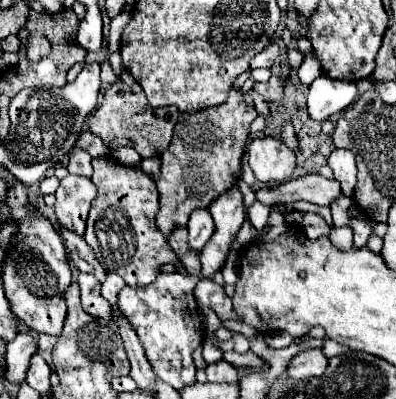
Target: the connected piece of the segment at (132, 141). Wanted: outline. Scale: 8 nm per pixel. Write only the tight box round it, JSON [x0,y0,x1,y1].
[89,80,179,158]

